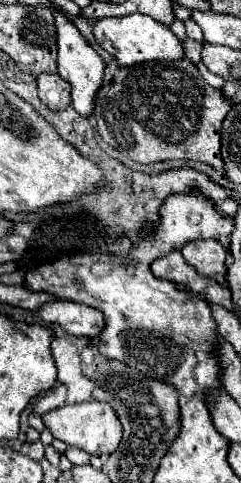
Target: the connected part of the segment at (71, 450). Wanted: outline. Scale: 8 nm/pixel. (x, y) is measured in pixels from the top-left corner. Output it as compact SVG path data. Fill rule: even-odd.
M68 447L64 455L68 457L68 461L70 461L72 465L84 465L84 463L88 463L88 459L90 459L90 455L88 455L86 451L78 449L78 447Z

